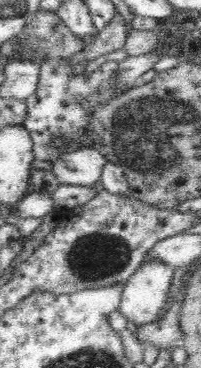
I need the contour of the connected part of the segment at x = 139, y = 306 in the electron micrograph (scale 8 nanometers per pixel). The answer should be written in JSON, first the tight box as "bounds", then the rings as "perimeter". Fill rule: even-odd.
{"bounds":[118,259,175,325],"perimeter":[[[157,259],[143,260],[142,265],[124,284],[118,311],[126,317],[128,322],[137,325],[155,322],[158,314],[162,313],[166,308],[166,300],[174,274],[175,267],[171,267],[171,265],[163,261],[157,261]]]}

